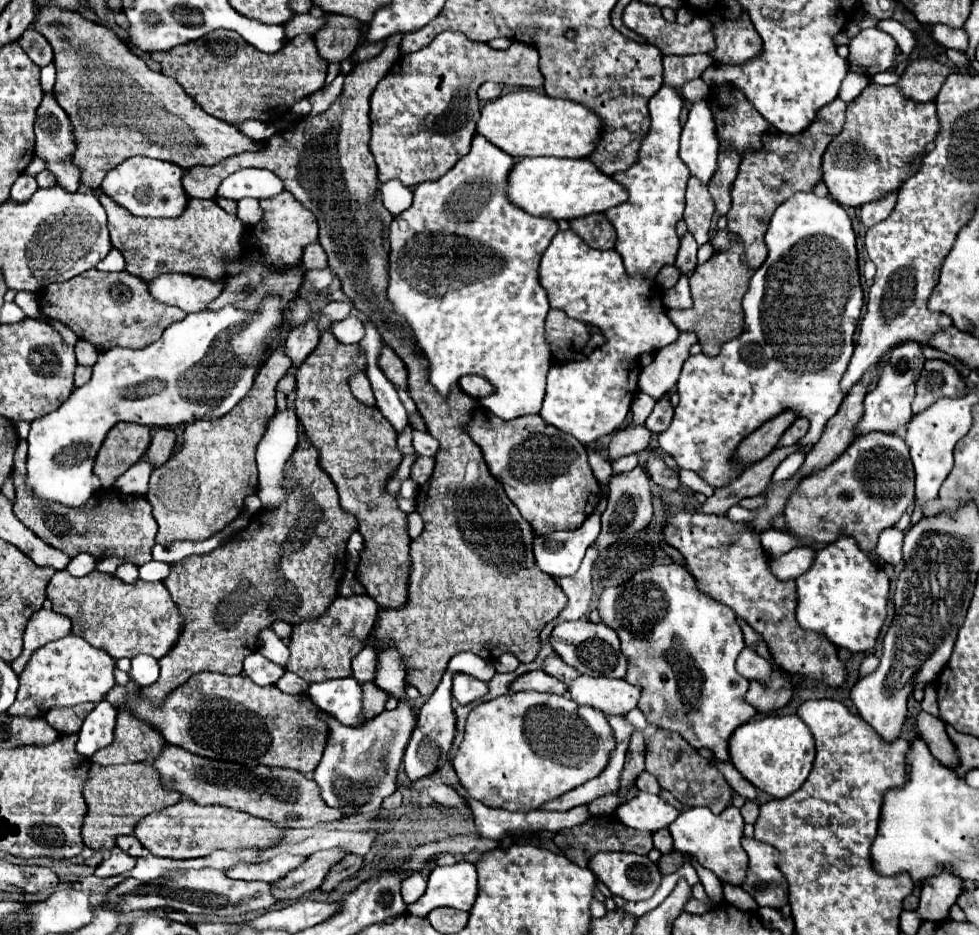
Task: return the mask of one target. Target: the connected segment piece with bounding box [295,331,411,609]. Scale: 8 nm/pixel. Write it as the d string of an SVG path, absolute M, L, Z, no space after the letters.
M325 331L315 351L297 369L295 411L303 431L319 449L321 467L337 485L341 507L359 521L365 551L355 571L357 579L381 609L401 609L409 599L411 537L407 535L407 515L397 507L397 497L385 493L385 485L403 455L395 443L397 435L381 411L353 397L349 379L359 371L365 371L365 353L361 353L361 347L343 345L331 331Z

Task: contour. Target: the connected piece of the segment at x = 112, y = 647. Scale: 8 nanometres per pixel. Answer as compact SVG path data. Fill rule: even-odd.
M57 571L47 585L47 599L51 599L55 613L71 619L73 635L107 651L113 659L133 659L139 653L161 659L177 643L183 629L183 617L163 583L139 579L135 585L127 585L101 571L93 571L87 577L71 577L67 571Z

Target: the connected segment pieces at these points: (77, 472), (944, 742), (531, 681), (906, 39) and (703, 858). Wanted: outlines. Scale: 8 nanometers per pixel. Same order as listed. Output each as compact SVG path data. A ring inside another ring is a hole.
M269 295L269 297L265 297L265 301L261 303L261 309L259 309L257 313L253 313L253 315L235 309L233 305L227 305L227 307L223 307L223 309L217 311L217 313L205 309L205 311L199 311L199 313L189 313L183 321L177 321L177 323L169 325L169 327L163 331L163 335L161 335L159 341L155 341L155 343L151 343L151 345L147 345L147 347L143 347L143 349L113 347L113 349L109 349L109 351L105 351L105 353L99 353L99 359L97 359L97 363L93 365L93 375L91 375L91 379L89 379L83 387L77 387L77 389L71 393L71 397L69 397L57 411L49 413L47 417L35 419L35 421L31 423L31 439L27 439L27 441L29 441L29 455L27 455L27 483L29 483L29 487L31 487L31 489L35 491L35 495L37 495L39 499L43 499L43 501L57 501L57 503L67 505L67 507L85 505L87 499L101 487L97 475L93 473L93 463L95 463L97 451L99 451L101 443L105 441L109 429L111 429L113 425L117 425L119 421L133 421L133 423L141 423L141 425L149 425L149 427L171 427L171 425L181 425L181 423L189 423L189 421L195 421L195 419L215 419L215 417L219 417L219 415L229 413L229 411L249 393L249 389L251 389L251 385L253 385L253 377L255 377L255 373L259 371L259 367L261 367L265 355L273 353L273 349L277 347L277 343L279 343L279 341L285 341L287 333L289 333L293 327L305 323L307 317L311 317L311 307L309 307L311 301L313 301L313 299L305 301L305 299L297 297L297 299L293 299L291 303L287 303L287 315L293 315L293 323L291 323L291 325L285 325L287 315L285 315L285 307L283 307L281 299L275 297L275 295Z
M925 711L919 713L917 717L917 729L919 735L927 741L929 751L935 759L939 759L943 765L947 767L959 767L959 757L955 751L955 745L951 743L947 731L945 731L945 723Z
M531 671L519 677L515 683L511 683L511 691L541 691L541 693L567 693L567 683L549 677L545 671Z
M883 19L883 21L879 21L877 27L883 29L885 33L891 33L891 37L897 41L897 45L899 45L899 49L901 49L903 55L909 55L915 49L913 33L905 25L901 25L899 21L895 21L895 19Z
M729 805L719 815L711 813L705 807L683 809L679 813L679 817L669 825L669 831L673 835L675 849L679 853L697 859L699 865L713 871L723 883L739 887L745 881L745 869L747 869L747 855L743 853L743 847L741 847L743 827L745 827L745 821L743 821L739 809Z

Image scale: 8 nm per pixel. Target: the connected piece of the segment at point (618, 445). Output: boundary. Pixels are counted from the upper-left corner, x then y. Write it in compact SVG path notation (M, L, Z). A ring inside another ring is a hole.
M629 423L625 429L619 429L613 435L613 439L609 443L609 459L615 461L623 455L639 453L649 447L649 441L651 441L651 431L645 429L645 425Z

